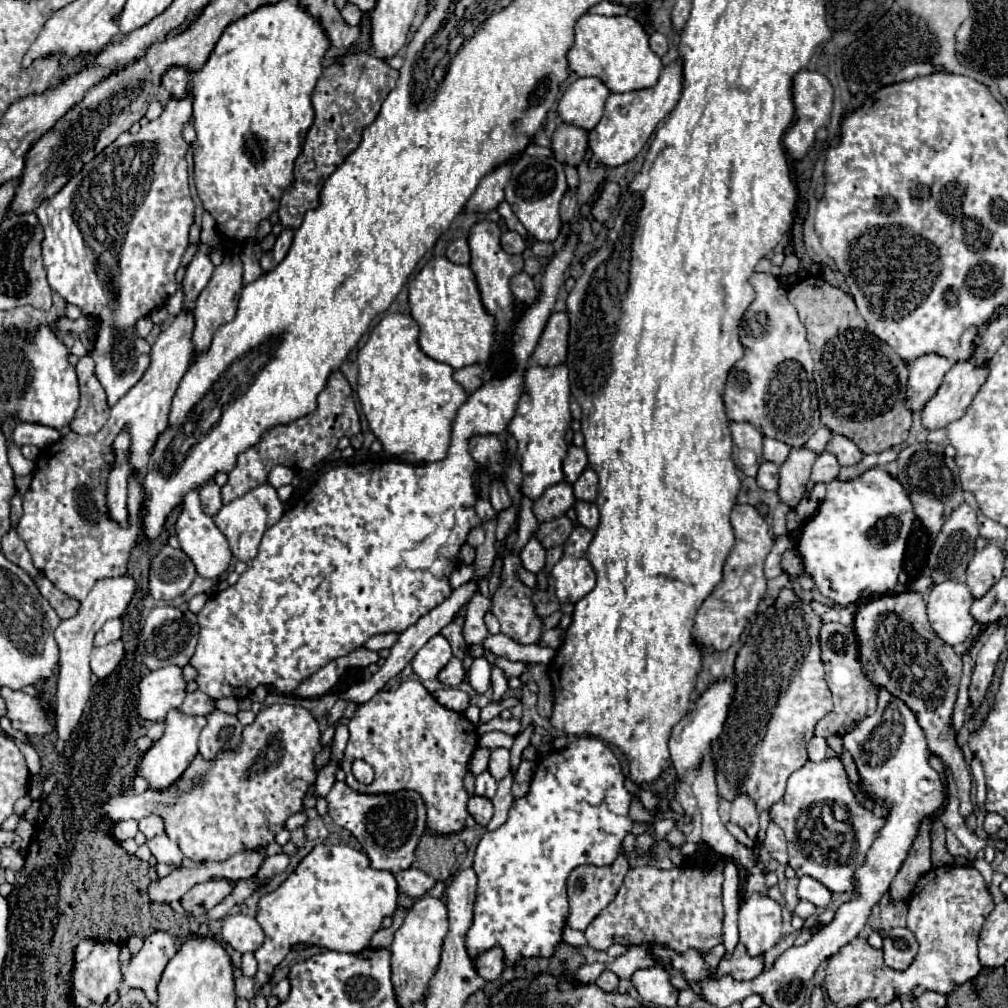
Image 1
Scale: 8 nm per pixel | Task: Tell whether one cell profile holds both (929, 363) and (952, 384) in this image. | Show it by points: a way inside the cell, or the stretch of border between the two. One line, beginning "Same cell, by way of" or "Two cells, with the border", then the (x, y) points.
Two cells, with the border (923, 409), (930, 401), (930, 398), (936, 394), (944, 376), (955, 363)

